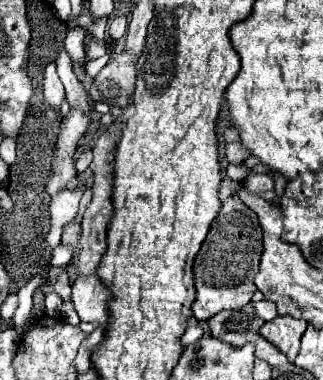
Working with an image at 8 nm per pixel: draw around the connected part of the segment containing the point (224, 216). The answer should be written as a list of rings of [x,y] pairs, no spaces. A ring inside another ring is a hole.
[[[227,198],[221,202],[221,210],[213,220],[207,240],[203,242],[193,264],[197,298],[191,310],[197,320],[209,320],[209,316],[215,316],[221,310],[243,308],[251,302],[255,292],[253,278],[259,272],[259,254],[263,252],[261,232],[263,230],[257,214],[251,208],[247,208],[239,198]],[[241,240],[245,240],[247,246],[239,246]],[[255,244],[259,244],[259,248]]]

